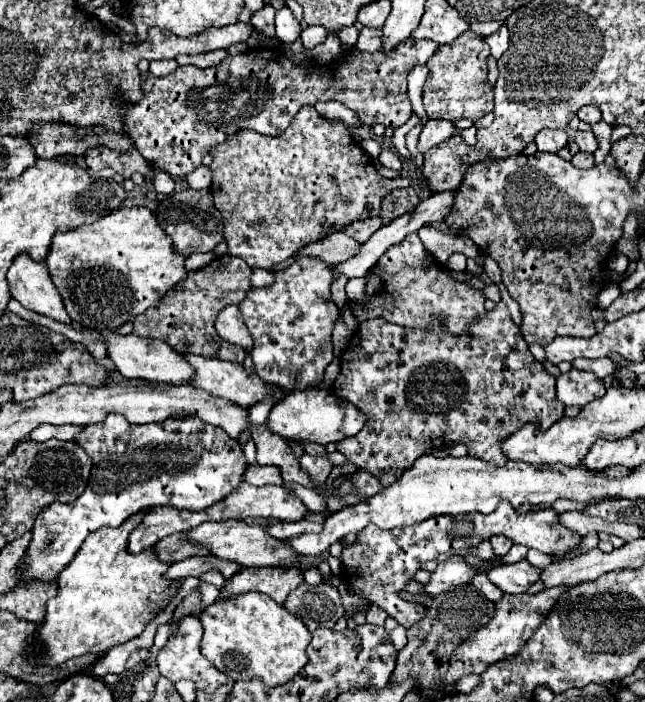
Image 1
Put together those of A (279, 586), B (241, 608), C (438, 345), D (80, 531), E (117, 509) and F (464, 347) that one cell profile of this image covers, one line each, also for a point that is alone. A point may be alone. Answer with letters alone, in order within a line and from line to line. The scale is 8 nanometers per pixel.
A
B
C F
D E

